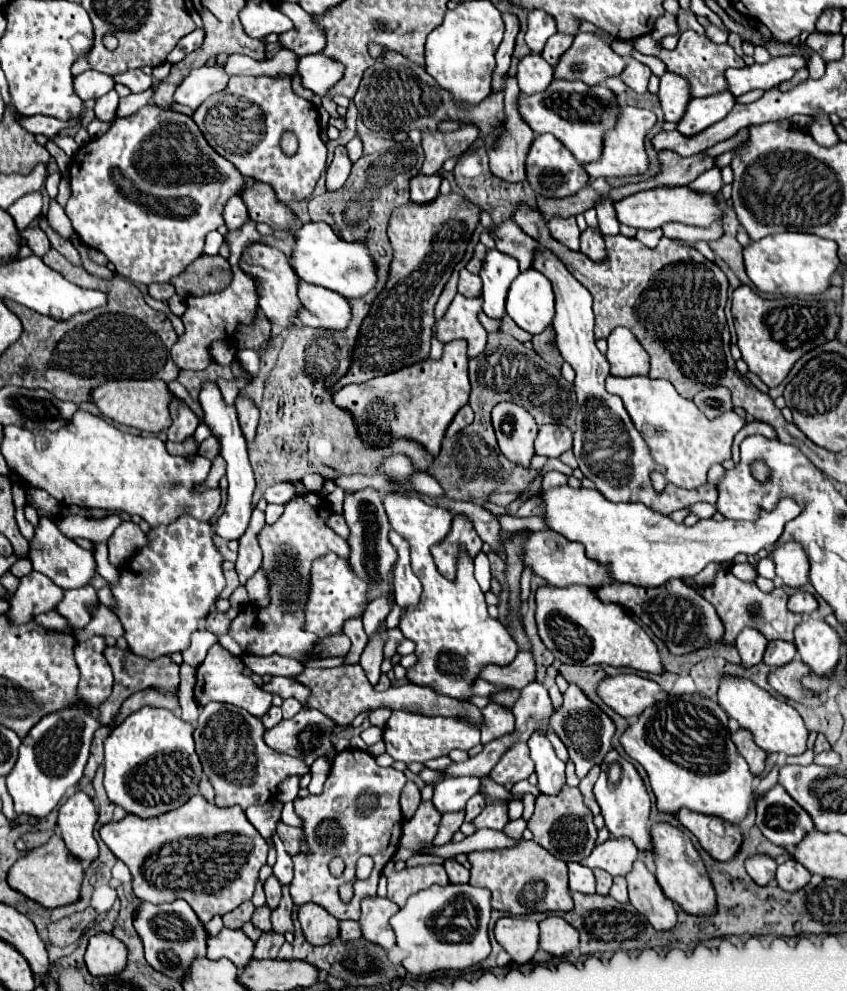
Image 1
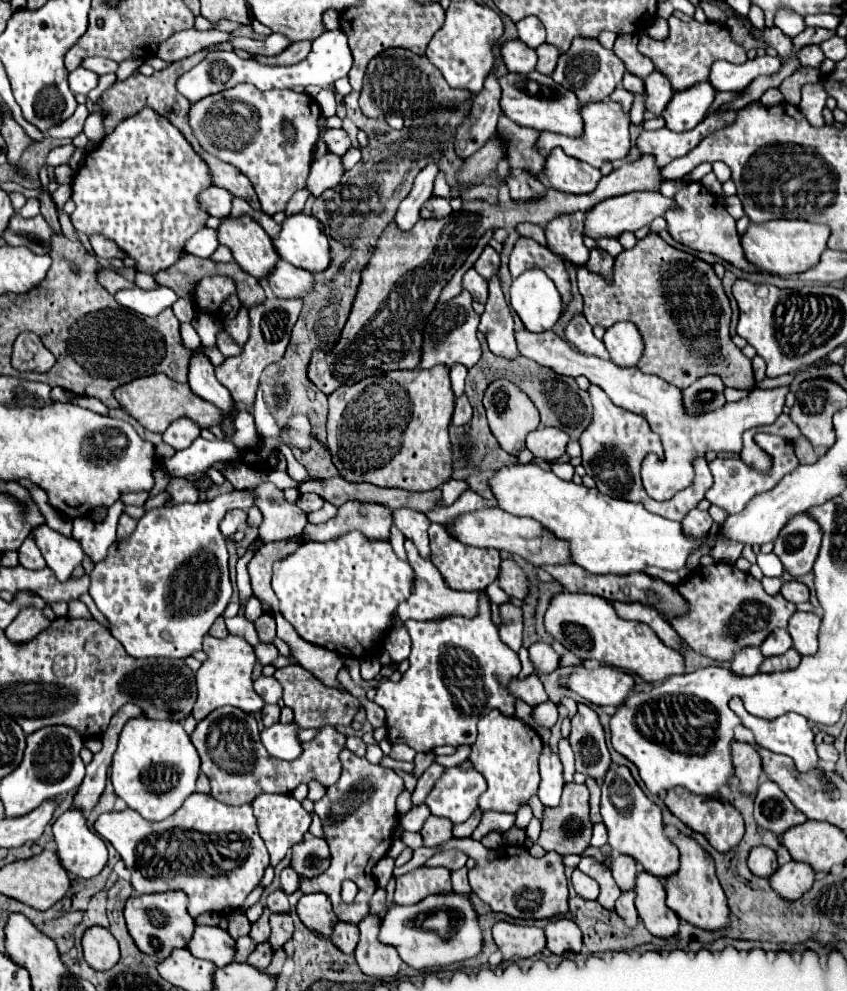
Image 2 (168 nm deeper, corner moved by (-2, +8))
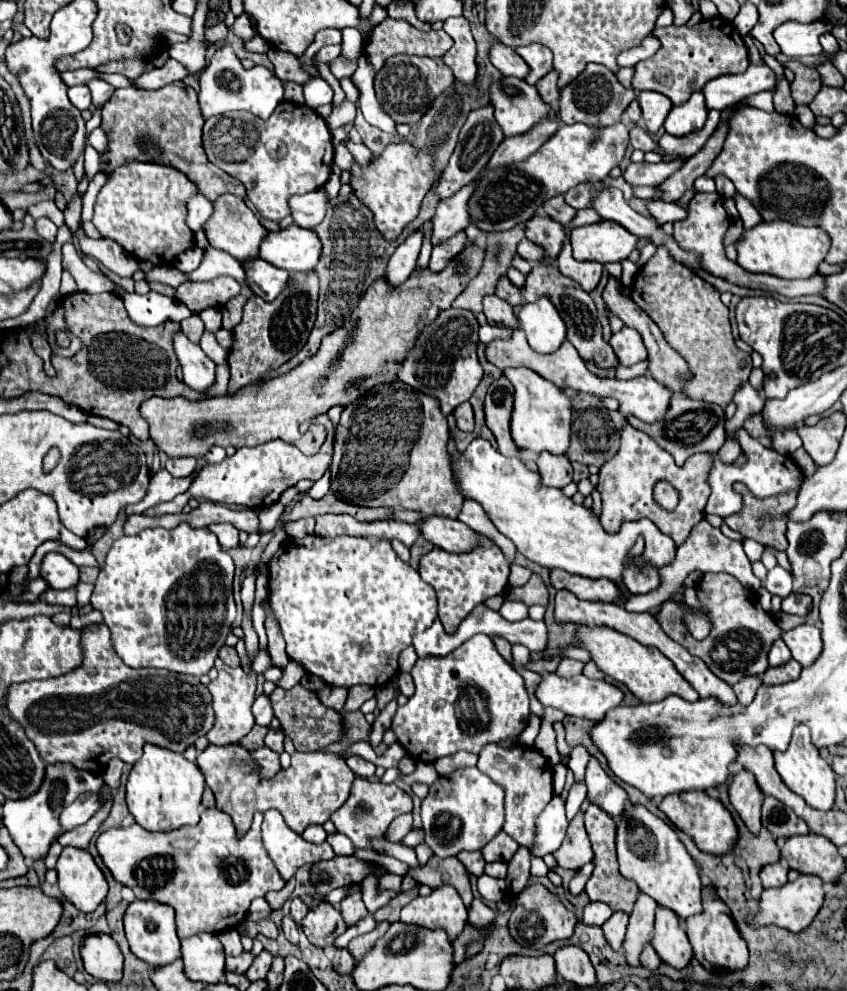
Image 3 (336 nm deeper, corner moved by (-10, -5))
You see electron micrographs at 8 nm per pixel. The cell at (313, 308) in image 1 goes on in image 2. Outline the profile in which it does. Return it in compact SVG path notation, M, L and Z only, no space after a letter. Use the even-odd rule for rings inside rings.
M280 261L268 279L268 285L280 299L304 299L314 291L314 275L306 269L298 269L286 261Z

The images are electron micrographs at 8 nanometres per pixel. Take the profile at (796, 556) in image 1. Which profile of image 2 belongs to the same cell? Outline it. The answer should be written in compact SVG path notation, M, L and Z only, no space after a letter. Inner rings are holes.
M800 513L800 517L792 517L780 531L780 537L774 541L774 553L792 577L800 577L812 571L820 539L820 527L808 515Z

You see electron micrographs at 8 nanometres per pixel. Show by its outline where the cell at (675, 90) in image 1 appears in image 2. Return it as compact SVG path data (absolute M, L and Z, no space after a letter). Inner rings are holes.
M654 71L650 73L646 79L644 79L644 89L648 93L648 101L646 101L646 109L654 115L662 115L664 109L668 107L670 99L674 97L674 89L672 89L672 83L670 79L660 73L660 71Z

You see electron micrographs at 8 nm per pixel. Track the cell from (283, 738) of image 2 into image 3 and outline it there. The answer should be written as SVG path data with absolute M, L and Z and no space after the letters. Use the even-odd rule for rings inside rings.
M266 746L264 748L256 748L252 752L252 758L254 762L258 764L258 774L260 778L272 778L280 772L280 754L272 754L272 750L268 750Z

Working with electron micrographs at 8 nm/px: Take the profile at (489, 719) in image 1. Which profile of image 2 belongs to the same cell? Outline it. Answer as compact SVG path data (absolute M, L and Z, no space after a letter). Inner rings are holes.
M492 709L478 721L478 739L472 745L470 759L474 769L482 773L488 783L488 789L480 795L482 811L504 811L516 813L520 803L528 803L530 795L536 793L540 775L538 775L538 755L542 739L540 735L522 723L518 717L504 715L498 709Z

